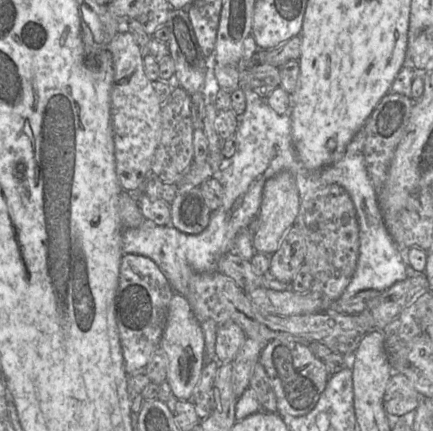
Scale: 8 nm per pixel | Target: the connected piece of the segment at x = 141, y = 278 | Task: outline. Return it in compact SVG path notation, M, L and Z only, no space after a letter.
M123 254L116 290L115 316L124 369L128 376L146 367L154 351L161 348L169 303L174 293L166 276L152 259L140 254Z

